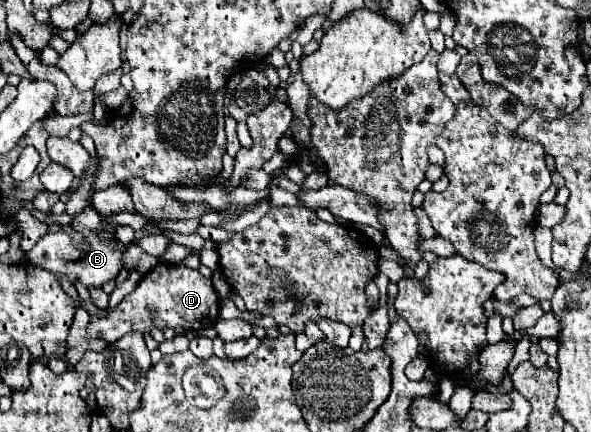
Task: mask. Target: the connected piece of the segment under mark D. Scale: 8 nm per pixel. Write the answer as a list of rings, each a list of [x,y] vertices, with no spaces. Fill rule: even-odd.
[[[158,262],[156,268],[152,268],[148,274],[142,276],[140,284],[130,296],[126,296],[114,310],[108,310],[106,318],[92,316],[88,334],[92,334],[92,338],[104,338],[108,342],[114,342],[134,330],[146,334],[152,328],[164,330],[180,326],[184,330],[198,332],[216,324],[218,306],[220,298],[210,278],[204,278],[198,270],[192,270],[184,264]]]

